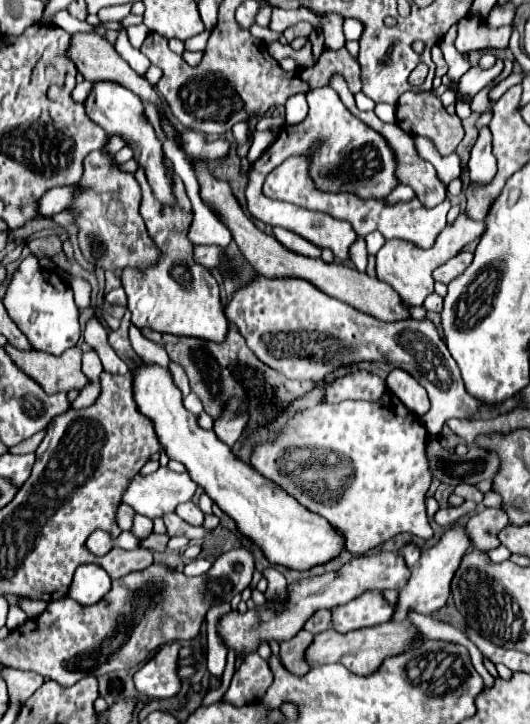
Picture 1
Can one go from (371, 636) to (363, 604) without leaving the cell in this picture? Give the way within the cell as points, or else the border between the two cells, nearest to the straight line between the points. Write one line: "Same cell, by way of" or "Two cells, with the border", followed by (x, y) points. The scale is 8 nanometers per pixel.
Two cells, with the border (331, 628), (334, 628), (338, 633), (344, 634), (356, 629), (375, 627), (380, 625), (380, 623), (391, 622)

